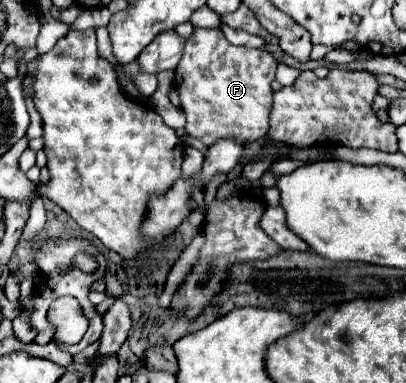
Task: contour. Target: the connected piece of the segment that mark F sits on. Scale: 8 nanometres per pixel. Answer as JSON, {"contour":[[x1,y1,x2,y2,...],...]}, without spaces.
{"contour":[[194,28,184,44,182,60,176,66,176,90,186,114,186,132,206,146,230,138,240,144,264,140,272,110,272,80,276,58,262,48,232,46,222,30]]}

